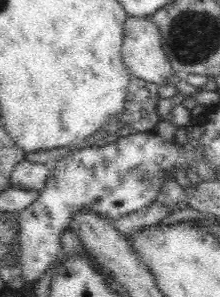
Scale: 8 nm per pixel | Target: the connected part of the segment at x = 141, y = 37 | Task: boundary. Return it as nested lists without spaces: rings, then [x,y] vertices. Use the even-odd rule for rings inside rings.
[[[128,16],[123,25],[122,61],[139,79],[168,85],[169,79],[178,74],[173,70],[162,48],[159,28],[150,17]]]

